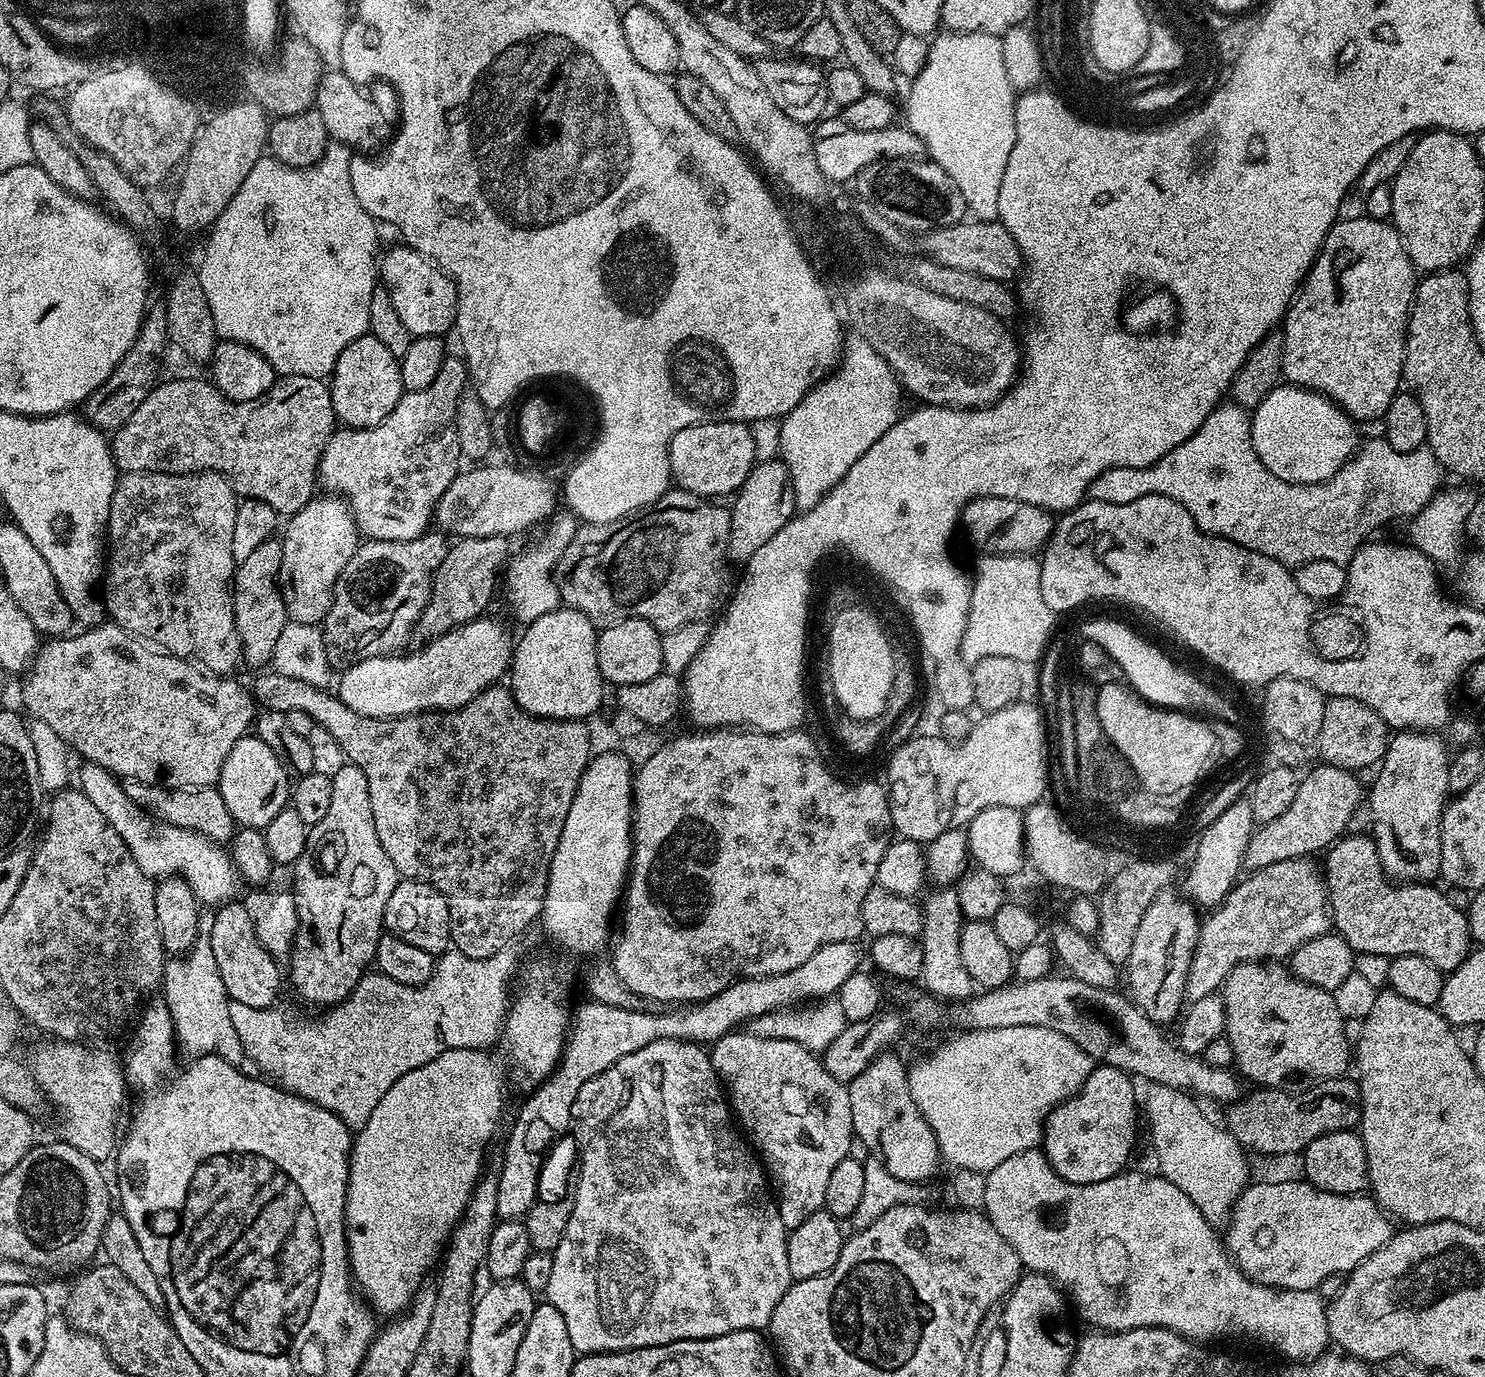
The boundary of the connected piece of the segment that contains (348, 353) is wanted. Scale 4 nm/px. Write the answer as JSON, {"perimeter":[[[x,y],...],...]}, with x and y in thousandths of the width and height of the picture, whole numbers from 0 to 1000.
{"perimeter":[[[249,243],[238,245],[238,248],[236,248],[230,257],[228,257],[228,263],[222,274],[222,281],[227,306],[235,311],[255,309],[263,301],[263,298],[268,295],[269,288],[273,285],[269,261]]]}

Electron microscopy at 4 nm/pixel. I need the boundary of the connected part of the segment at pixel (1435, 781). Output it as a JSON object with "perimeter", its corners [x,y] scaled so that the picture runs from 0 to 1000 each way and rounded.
{"perimeter":[[[943,530],[939,532],[935,538],[935,546],[933,548],[931,554],[929,556],[929,561],[927,564],[927,567],[924,569],[924,576],[921,578],[921,584],[924,586],[924,602],[923,606],[927,611],[927,617],[929,621],[929,625],[932,633],[935,637],[940,641],[964,641],[970,636],[970,621],[971,620],[971,611],[970,611],[970,598],[972,593],[974,586],[974,579],[976,577],[975,574],[975,553],[976,545],[972,540],[969,534],[963,532],[952,532],[950,530]]]}

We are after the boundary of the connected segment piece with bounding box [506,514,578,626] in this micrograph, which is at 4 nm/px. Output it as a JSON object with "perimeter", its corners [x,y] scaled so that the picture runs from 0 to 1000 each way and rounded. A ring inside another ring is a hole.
{"perimeter":[[[374,373],[368,378],[369,384],[366,386],[366,390],[359,397],[356,401],[353,401],[351,404],[345,403],[341,412],[341,421],[342,418],[342,433],[345,435],[345,444],[351,450],[351,454],[355,455],[365,446],[370,446],[374,442],[378,441],[376,426],[374,425],[374,415],[374,408],[378,399],[384,395],[384,391],[387,391],[389,383],[389,375],[385,373]]]}

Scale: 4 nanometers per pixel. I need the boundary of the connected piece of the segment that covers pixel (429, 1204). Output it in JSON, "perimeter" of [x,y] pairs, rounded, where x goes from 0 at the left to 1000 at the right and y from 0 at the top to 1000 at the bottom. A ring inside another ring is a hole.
{"perimeter":[[[323,761],[300,763],[295,765],[295,768],[287,771],[287,774],[281,774],[281,777],[271,780],[271,783],[268,783],[268,786],[265,786],[265,789],[260,792],[260,797],[257,797],[257,800],[252,803],[248,814],[239,823],[234,840],[234,866],[232,868],[232,898],[234,900],[234,919],[239,935],[244,939],[247,949],[254,956],[266,957],[277,947],[277,942],[280,940],[283,933],[286,932],[288,927],[286,926],[290,922],[291,917],[297,914],[298,905],[301,904],[305,892],[310,887],[310,882],[314,879],[321,857],[327,850],[326,833],[331,829],[331,824],[337,816],[337,810],[339,808],[339,781],[329,765]]]}

